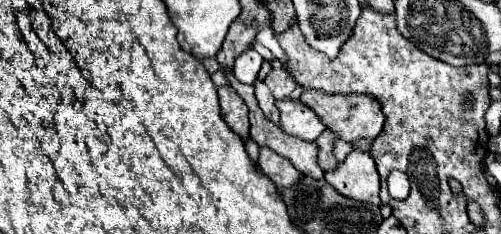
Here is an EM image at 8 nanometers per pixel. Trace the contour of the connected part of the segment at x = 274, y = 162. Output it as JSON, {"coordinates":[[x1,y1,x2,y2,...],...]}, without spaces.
{"coordinates":[[266,146,260,148,258,166,276,186,292,186,300,178,300,172,286,158,282,158,280,154,276,154]]}

